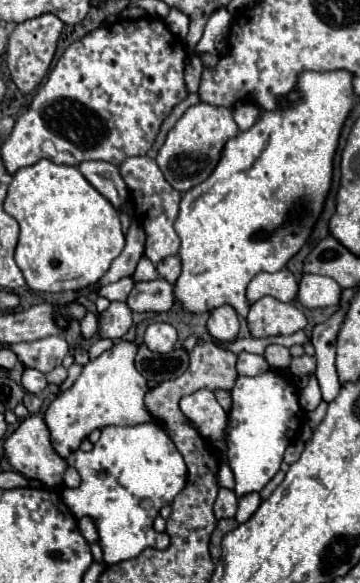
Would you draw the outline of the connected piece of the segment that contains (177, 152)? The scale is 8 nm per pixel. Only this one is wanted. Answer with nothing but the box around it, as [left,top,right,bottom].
[156,103,238,191]

